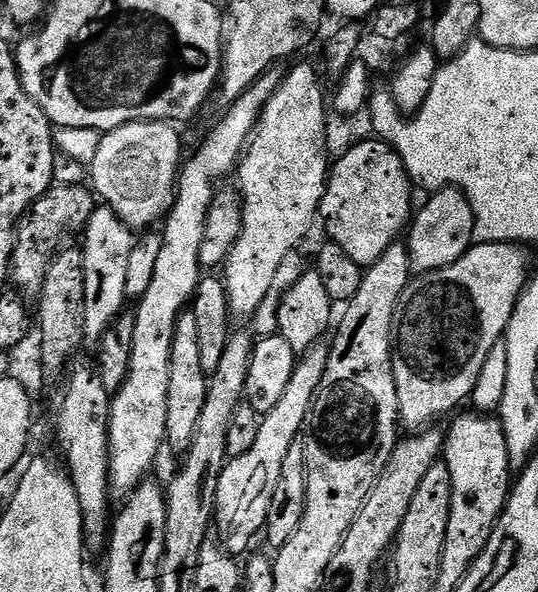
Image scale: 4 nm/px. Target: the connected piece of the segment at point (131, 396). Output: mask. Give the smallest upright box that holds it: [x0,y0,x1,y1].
[110,69,280,497]

